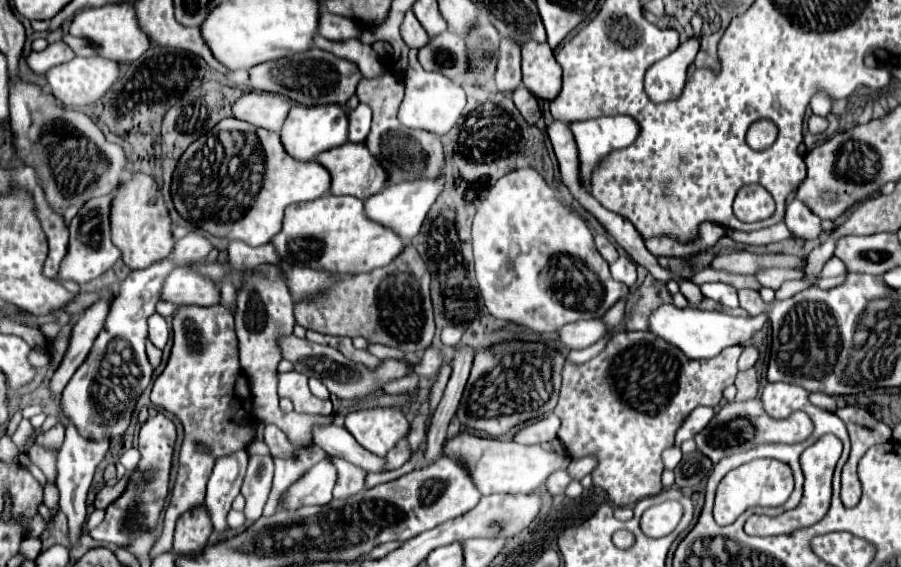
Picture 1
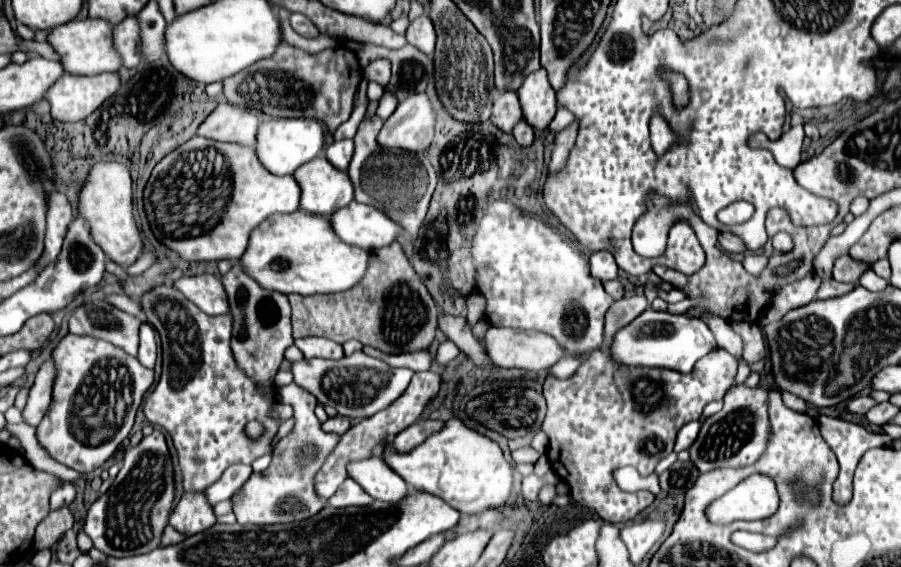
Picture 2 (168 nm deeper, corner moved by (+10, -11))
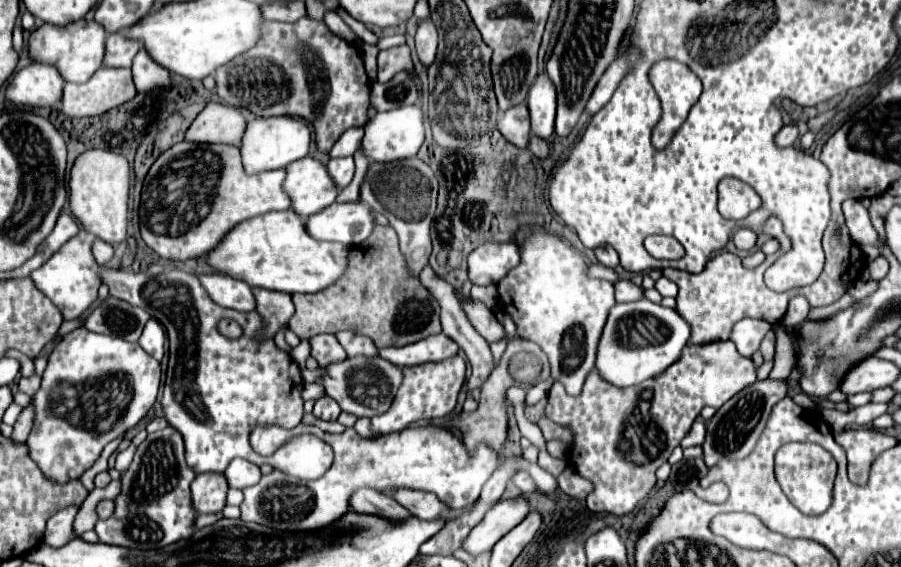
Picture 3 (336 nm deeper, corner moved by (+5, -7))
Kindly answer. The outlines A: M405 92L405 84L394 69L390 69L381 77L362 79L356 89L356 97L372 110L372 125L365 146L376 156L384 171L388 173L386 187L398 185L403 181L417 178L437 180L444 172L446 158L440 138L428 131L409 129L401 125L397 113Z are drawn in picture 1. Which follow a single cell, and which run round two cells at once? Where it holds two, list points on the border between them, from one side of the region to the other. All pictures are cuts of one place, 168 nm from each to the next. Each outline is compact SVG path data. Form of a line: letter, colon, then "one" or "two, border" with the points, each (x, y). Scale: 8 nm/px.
A: one

